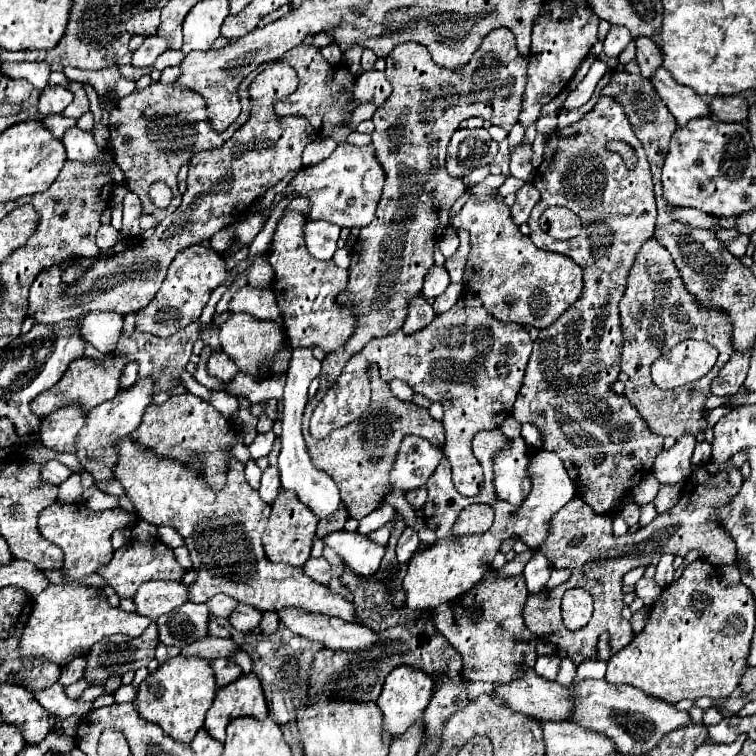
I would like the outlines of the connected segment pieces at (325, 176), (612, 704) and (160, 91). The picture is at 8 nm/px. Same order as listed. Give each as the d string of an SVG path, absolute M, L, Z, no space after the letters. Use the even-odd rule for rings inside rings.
M345 142L339 144L337 150L323 162L301 168L297 176L287 184L285 198L295 194L297 198L309 200L309 212L305 214L307 220L325 220L337 226L363 228L375 216L375 208L383 190L383 176L385 174L375 158L371 144L357 148Z
M581 680L573 682L569 688L573 694L573 710L569 720L577 726L585 726L587 730L607 734L607 738L613 738L615 748L625 754L647 754L653 746L657 746L663 734L691 722L687 712L679 712L673 704L651 698L639 688L627 684L611 684L607 680Z
M153 82L145 90L133 92L121 98L115 106L111 106L109 128L115 135L110 135L110 140L113 142L113 149L119 150L119 155L129 155L119 158L119 168L125 172L127 176L125 182L131 188L131 192L139 194L145 214L153 214L161 222L167 214L171 214L181 204L181 192L177 190L179 168L187 164L193 154L221 146L225 140L233 136L233 132L239 126L243 126L249 120L251 104L247 100L247 88L239 86L239 102L241 102L241 114L237 122L233 122L223 132L213 130L211 120L207 118L205 98L189 88L181 88L175 84L165 86ZM155 182L167 184L173 192L173 200L167 208L157 208L149 198L149 188Z

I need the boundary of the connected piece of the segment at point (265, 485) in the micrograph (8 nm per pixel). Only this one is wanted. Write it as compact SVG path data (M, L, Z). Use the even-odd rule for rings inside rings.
M269 466L263 476L261 476L261 486L259 486L259 494L263 500L267 500L267 504L273 504L273 498L277 496L281 488L281 482L279 482L279 472L275 466Z

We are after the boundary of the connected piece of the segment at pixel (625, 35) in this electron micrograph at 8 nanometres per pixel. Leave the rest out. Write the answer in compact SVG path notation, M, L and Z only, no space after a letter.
M611 26L607 32L607 38L603 42L603 52L607 56L619 56L619 52L631 42L631 32L625 26Z

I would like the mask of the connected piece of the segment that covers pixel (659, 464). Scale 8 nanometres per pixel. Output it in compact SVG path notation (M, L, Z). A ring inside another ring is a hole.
M683 434L671 450L663 450L653 464L653 474L661 484L679 484L691 474L691 454L697 440L693 434Z

